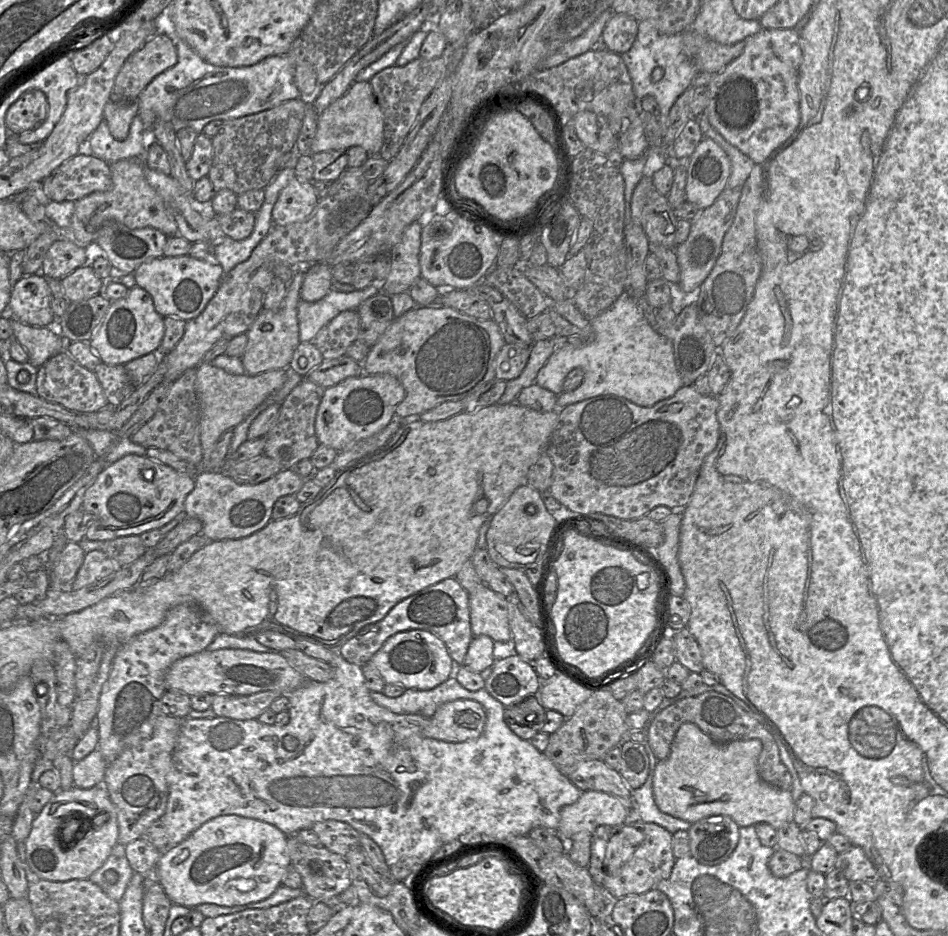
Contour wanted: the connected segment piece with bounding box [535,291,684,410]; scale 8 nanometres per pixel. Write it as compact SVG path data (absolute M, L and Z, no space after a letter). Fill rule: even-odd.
M627 291L592 319L591 326L592 341L582 346L557 346L536 376L537 385L558 396L558 410L601 395L615 395L638 406L651 407L672 397L684 385L676 367L673 344L650 325L641 307ZM575 368L583 369L584 379L575 390L563 392L564 380Z

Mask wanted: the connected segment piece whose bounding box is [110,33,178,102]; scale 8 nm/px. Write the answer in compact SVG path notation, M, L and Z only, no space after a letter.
M156 33L131 54L115 78L110 100L136 101L157 75L177 63L176 41L166 34Z

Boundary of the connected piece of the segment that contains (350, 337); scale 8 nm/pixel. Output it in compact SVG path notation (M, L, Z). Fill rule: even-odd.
M346 310L334 317L313 339L324 359L345 356L348 347L359 337L360 318L356 310Z

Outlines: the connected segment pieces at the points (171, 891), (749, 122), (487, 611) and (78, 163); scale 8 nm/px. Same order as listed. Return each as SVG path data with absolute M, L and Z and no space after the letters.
M221 815L202 824L185 840L163 851L156 864L156 878L173 904L194 908L203 903L237 906L262 901L281 885L290 856L287 835L274 825L240 815Z
M762 28L744 41L742 54L713 75L707 86L709 103L703 116L726 141L755 164L764 165L800 123L798 77L802 48L794 28Z
M482 583L469 595L470 624L473 636L486 635L494 642L511 642L507 598Z
M77 154L42 181L45 195L54 202L78 201L112 187L110 164L95 156Z

